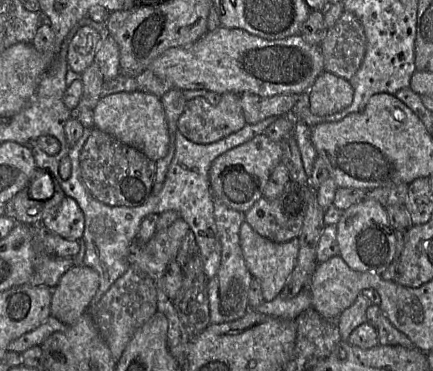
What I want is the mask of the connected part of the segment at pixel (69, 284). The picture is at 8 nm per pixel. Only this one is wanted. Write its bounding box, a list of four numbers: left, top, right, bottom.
[51,266,100,325]

